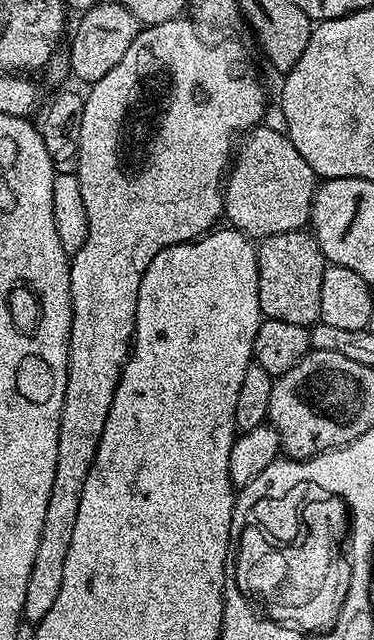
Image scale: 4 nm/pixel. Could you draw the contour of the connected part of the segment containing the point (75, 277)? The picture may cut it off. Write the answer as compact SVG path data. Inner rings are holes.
M187 16L140 29L121 61L105 72L101 80L90 83L91 91L86 91L83 99L77 177L81 204L85 204L87 235L85 244L71 258L67 387L57 432L57 476L53 476L53 492L49 492L49 508L45 508L41 544L37 544L37 556L33 556L29 588L25 588L23 618L31 624L45 620L57 600L57 592L61 592L65 556L69 556L77 508L81 505L81 488L85 488L85 476L89 476L113 404L119 371L135 337L137 296L145 268L149 268L157 252L203 237L218 223L218 218L224 217L223 184L233 158L235 134L242 135L260 125L269 103L262 84L239 63L242 48L235 42L206 42L198 29Z

